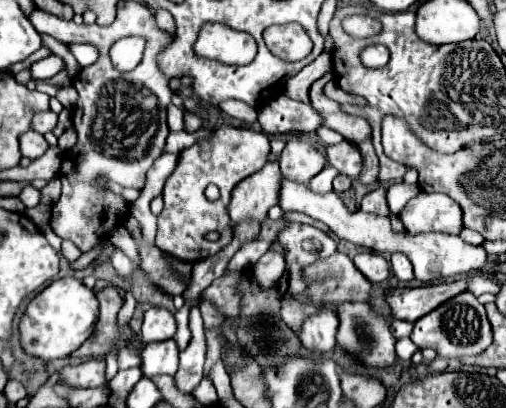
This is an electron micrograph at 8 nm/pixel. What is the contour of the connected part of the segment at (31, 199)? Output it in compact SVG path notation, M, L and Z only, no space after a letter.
M26 185L20 193L20 201L26 205L26 207L34 207L40 203L40 191L34 189L32 185Z

